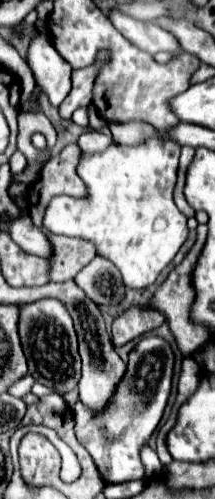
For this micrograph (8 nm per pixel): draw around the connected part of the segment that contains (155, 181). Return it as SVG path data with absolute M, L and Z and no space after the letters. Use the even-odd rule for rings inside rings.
M147 138L137 146L113 144L101 154L83 154L77 174L87 184L87 204L77 206L75 230L65 228L63 236L81 236L97 246L97 254L109 258L123 274L127 288L147 288L151 286L161 270L175 258L183 242L187 240L187 218L179 212L173 202L173 188L177 182L177 164L179 164L177 142L165 138Z

